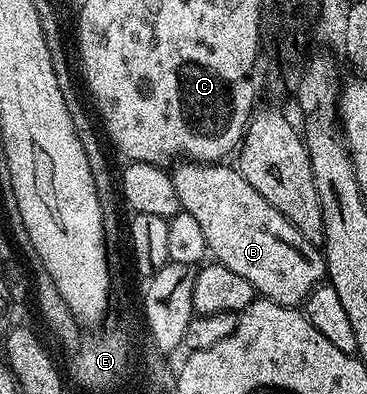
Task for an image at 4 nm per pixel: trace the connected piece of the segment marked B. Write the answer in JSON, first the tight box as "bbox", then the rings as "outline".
{"bbox":[170,162,328,308],"outline":[[[180,162],[175,165],[176,169],[171,169],[170,175],[174,182],[174,190],[178,190],[178,198],[183,211],[188,212],[191,217],[198,222],[199,229],[202,230],[205,238],[205,246],[210,253],[211,259],[215,263],[226,266],[226,270],[234,270],[234,274],[246,278],[246,282],[250,282],[250,286],[254,286],[254,290],[263,299],[281,304],[287,308],[296,308],[303,305],[308,296],[315,290],[319,284],[325,283],[328,275],[328,267],[324,261],[323,251],[317,245],[311,244],[306,238],[302,238],[302,234],[298,234],[298,230],[294,230],[294,226],[290,226],[290,222],[286,222],[286,218],[278,210],[274,210],[274,206],[270,206],[270,202],[266,202],[266,198],[262,198],[262,194],[258,194],[258,190],[254,190],[254,186],[250,186],[250,182],[246,182],[246,178],[235,167],[227,168],[224,162]]]}

